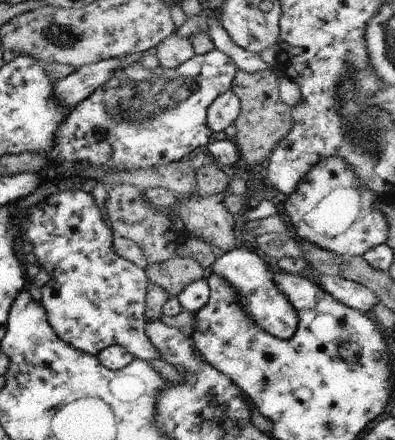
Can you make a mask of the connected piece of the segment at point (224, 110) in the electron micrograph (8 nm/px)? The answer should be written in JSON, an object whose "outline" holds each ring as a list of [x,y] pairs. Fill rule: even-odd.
{"outline":[[[228,90],[215,97],[213,103],[206,110],[206,125],[211,132],[222,132],[233,124],[240,111],[239,99]]]}

